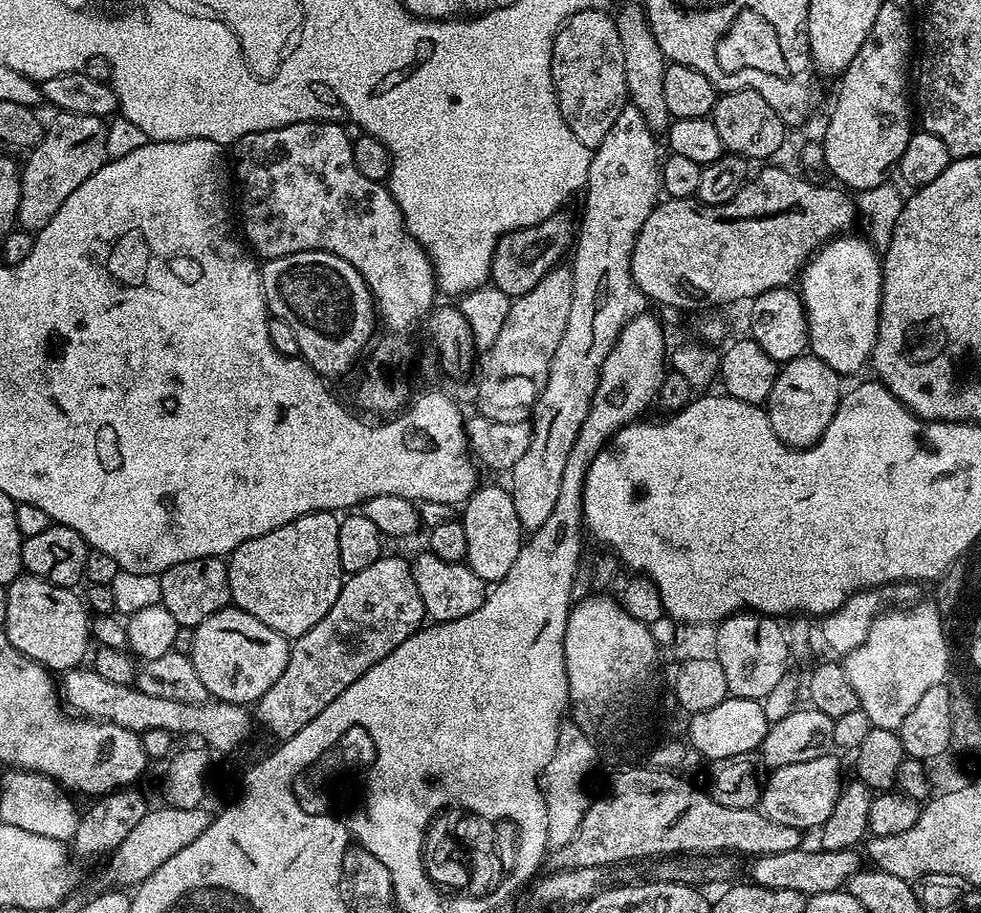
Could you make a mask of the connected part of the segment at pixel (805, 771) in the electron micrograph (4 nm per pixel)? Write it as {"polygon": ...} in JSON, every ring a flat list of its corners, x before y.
{"polygon":[[835,755,814,758,810,762,794,762,794,766,771,769,769,778,762,788,762,811,782,826,794,826,801,830,819,829,830,818,834,802,838,802,842,791,840,764]]}

